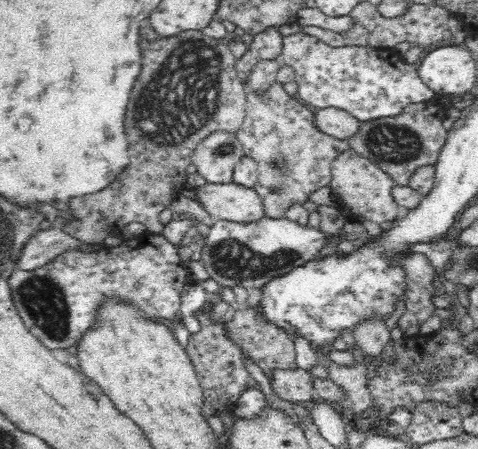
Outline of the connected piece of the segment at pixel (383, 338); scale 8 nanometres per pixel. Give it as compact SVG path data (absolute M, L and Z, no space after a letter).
M372 318L364 324L358 324L354 340L364 359L380 357L391 342L391 328L385 320Z

